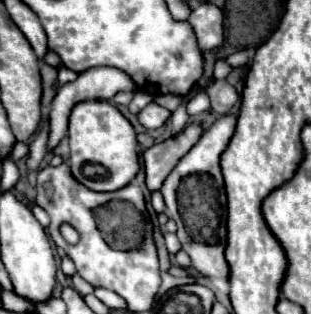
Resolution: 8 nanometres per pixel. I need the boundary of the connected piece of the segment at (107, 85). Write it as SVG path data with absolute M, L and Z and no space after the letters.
M93 67L93 69L87 69L85 73L79 73L79 77L73 83L63 85L57 91L57 95L53 99L53 105L51 105L51 111L49 111L49 119L51 119L49 151L65 137L65 133L67 133L67 119L69 119L69 113L71 113L75 103L87 101L87 99L111 99L119 91L137 91L137 87L133 85L133 79L127 73L121 73L121 69L113 69L113 67Z

